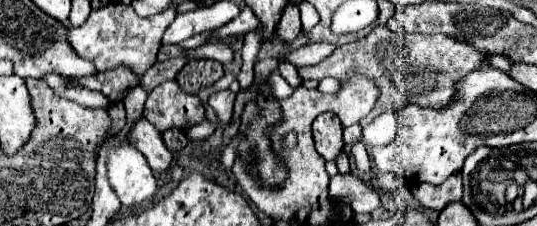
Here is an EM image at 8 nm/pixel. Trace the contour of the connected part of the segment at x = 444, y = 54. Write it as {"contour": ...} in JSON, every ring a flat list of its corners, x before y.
{"contour":[[374,27,370,35,334,49,334,53,322,63,298,67,298,73,302,79,322,81,324,77,334,77,346,81,348,71,356,71,372,79,378,85,380,95,374,109,360,121,360,125,366,127,374,117,386,111,400,111,408,103,430,109,446,107,454,97,454,83,476,69,490,69,490,65,484,63,484,53,476,51,468,43,446,35,398,35,386,27]]}

